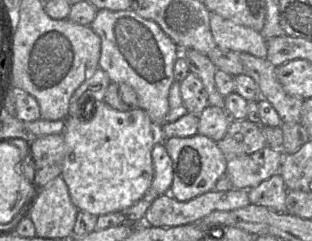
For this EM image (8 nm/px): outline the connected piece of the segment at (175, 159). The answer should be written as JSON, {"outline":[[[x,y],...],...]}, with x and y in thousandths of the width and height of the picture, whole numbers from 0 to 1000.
{"outline":[[[625,556],[596,573],[554,568],[526,589],[551,664],[554,747],[542,801],[571,834],[603,834],[679,793],[692,755],[724,714],[728,664],[696,593],[663,564]]]}

